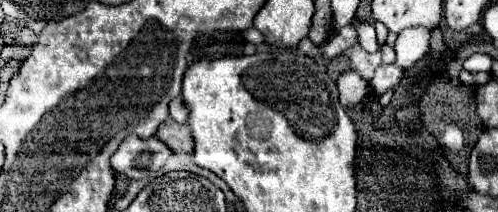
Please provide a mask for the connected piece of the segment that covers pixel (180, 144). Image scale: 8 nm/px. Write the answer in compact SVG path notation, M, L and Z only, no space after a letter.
M167 118L157 134L155 134L161 142L165 142L173 152L183 152L183 154L191 154L193 152L193 136L189 126L181 126L175 120Z

